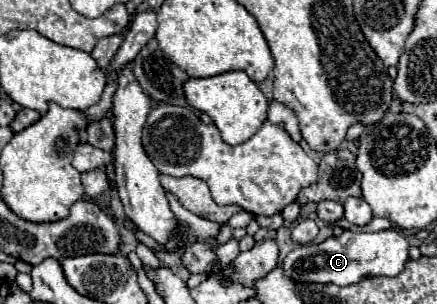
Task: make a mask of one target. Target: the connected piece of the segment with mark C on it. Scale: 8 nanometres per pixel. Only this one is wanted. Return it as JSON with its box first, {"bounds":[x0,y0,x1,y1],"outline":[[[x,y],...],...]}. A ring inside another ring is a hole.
{"bounds":[282,229,410,285],"outline":[[[396,229],[376,231],[376,233],[352,233],[344,231],[340,237],[328,237],[324,243],[302,245],[286,255],[282,269],[288,277],[308,283],[334,283],[334,285],[352,285],[366,277],[386,275],[396,277],[404,271],[404,265],[410,259],[410,243]]]}

